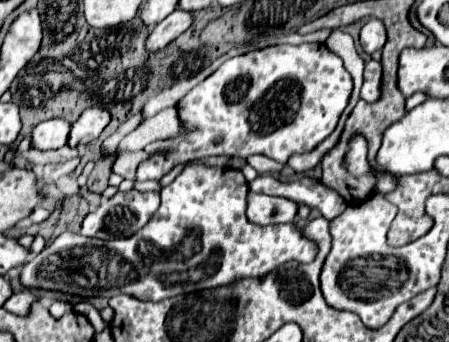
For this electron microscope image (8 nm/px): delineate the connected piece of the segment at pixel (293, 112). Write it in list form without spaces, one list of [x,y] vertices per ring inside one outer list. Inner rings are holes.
[[[303,43],[303,45],[275,45],[259,51],[245,53],[225,61],[213,75],[195,85],[177,105],[179,117],[189,127],[189,133],[175,139],[155,141],[145,147],[149,159],[139,167],[139,181],[161,179],[175,165],[187,163],[191,159],[209,155],[231,155],[249,157],[253,153],[267,155],[277,163],[287,163],[293,153],[305,153],[315,149],[337,125],[339,115],[347,107],[353,89],[353,79],[345,71],[343,59],[329,51],[323,43]],[[277,71],[277,79],[269,79],[267,73]]]

